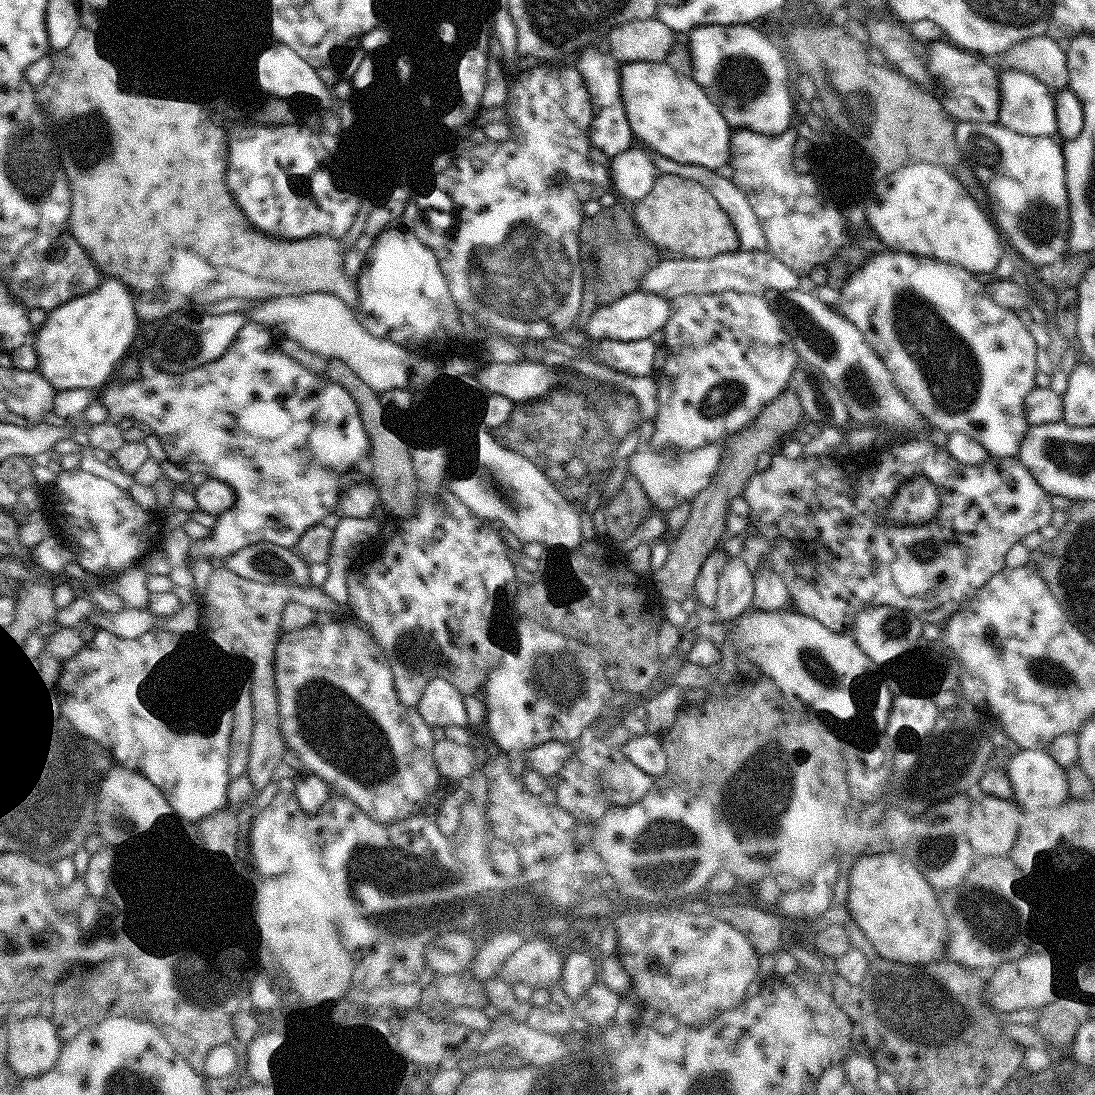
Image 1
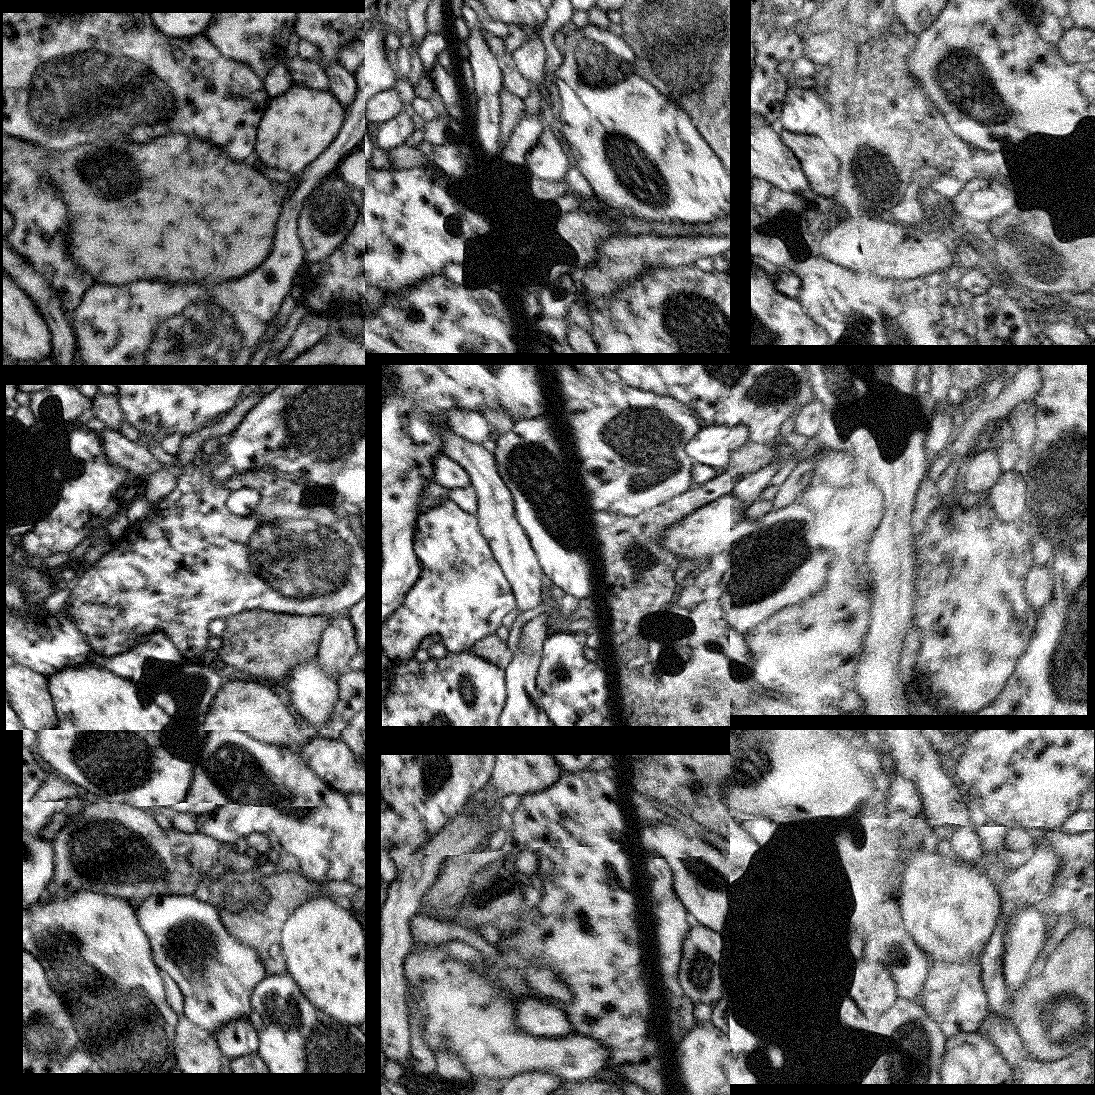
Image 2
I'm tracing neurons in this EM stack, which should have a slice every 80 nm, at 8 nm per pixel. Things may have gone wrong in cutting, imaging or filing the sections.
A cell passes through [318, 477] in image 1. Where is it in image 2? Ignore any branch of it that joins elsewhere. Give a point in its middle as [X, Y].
[396, 225]

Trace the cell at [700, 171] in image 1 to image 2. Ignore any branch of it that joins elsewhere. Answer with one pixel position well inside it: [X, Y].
[332, 761]

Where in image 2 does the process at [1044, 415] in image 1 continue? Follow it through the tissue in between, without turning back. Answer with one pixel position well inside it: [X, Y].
[528, 1090]

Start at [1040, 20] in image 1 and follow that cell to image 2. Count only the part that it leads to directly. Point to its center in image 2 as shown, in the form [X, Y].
[95, 953]

